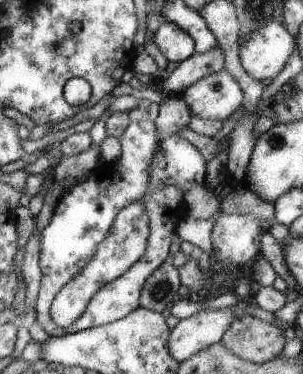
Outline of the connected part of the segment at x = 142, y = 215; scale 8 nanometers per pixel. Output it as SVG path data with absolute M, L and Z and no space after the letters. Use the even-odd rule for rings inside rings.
M139 200L132 201L116 215L112 228L97 247L93 257L85 263L86 266L71 282L57 292L50 307L50 314L55 325L65 328L73 324L75 319L81 315L87 302L103 284L123 277L124 271L145 255L148 235L150 235L150 216L146 205Z

